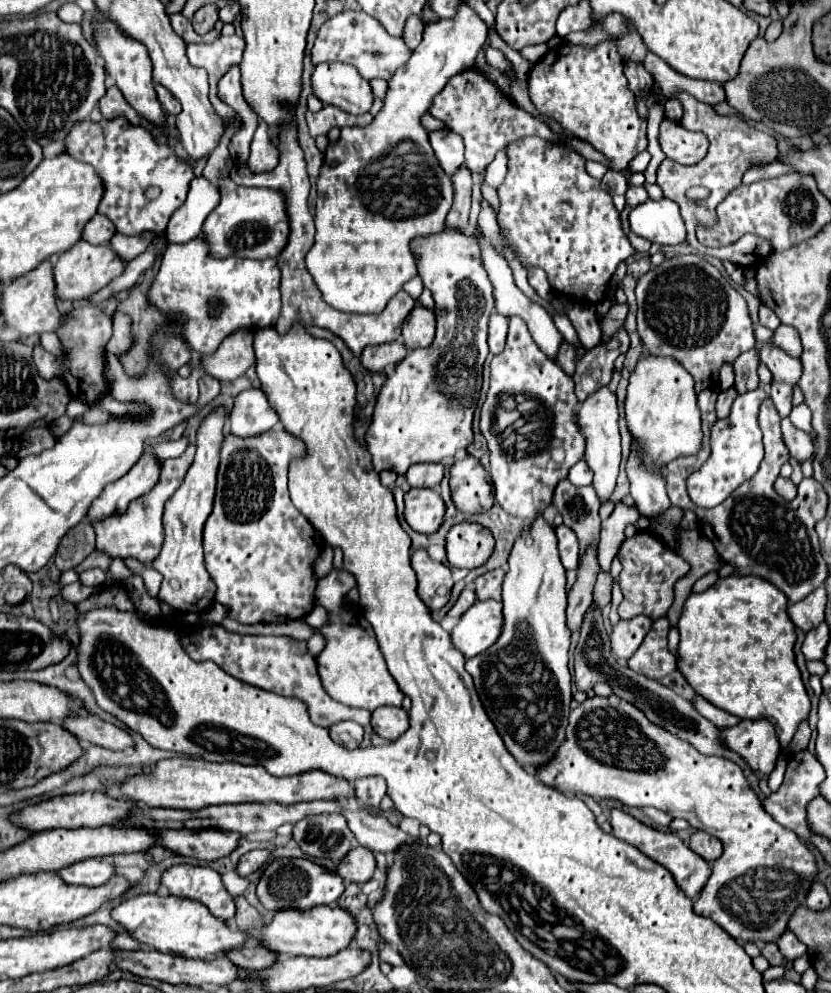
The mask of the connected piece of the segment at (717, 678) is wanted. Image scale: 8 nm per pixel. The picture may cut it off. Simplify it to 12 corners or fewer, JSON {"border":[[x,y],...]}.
{"border":[[777,587],[687,597],[677,669],[697,695],[793,739],[811,703]]}

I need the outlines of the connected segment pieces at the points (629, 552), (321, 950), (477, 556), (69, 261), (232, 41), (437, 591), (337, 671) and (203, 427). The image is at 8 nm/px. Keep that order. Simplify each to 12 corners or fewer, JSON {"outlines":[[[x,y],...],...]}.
{"outlines":[[[637,531],[617,557],[621,619],[667,615],[689,571],[663,539]],[[345,907],[285,909],[251,937],[281,955],[331,957],[357,919]],[[453,525],[447,533],[451,567],[481,567],[493,553],[489,529]],[[83,239],[53,265],[57,295],[85,299],[125,271]],[[221,35],[211,45],[187,45],[191,65],[209,73],[209,99],[225,127],[239,117],[217,97],[217,81],[241,63],[243,37]],[[425,549],[411,555],[417,593],[429,611],[447,605],[453,589],[449,567]],[[355,579],[317,581],[329,623],[315,657],[333,699],[375,711],[405,695],[373,627],[347,605]],[[225,407],[197,429],[195,461],[165,503],[159,599],[207,611],[203,561]]]}

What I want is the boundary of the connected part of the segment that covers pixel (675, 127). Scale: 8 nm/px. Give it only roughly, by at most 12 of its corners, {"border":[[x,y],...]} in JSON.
{"border":[[665,119],[659,145],[669,159],[693,165],[705,157],[705,135]]}

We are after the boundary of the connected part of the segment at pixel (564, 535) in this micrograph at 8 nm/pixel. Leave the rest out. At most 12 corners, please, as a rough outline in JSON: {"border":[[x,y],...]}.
{"border":[[569,527],[555,529],[569,592],[576,579],[579,543]]}

